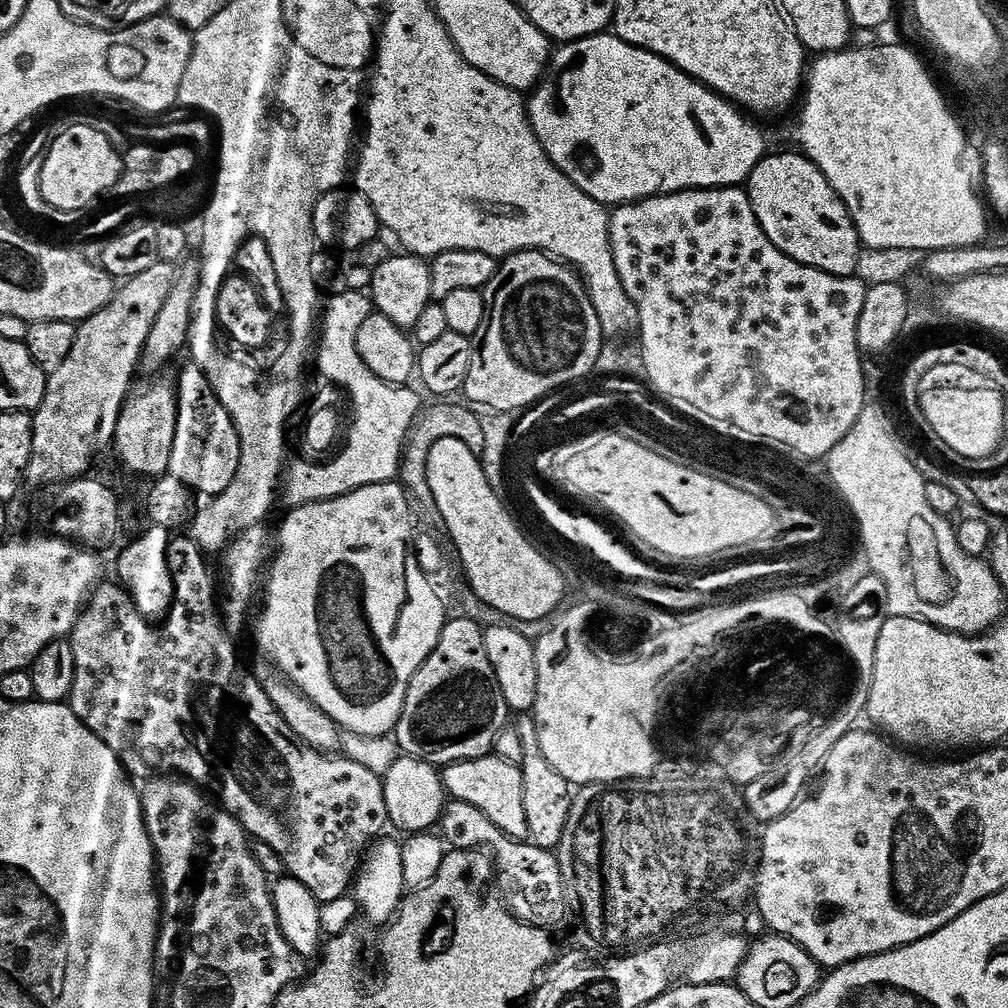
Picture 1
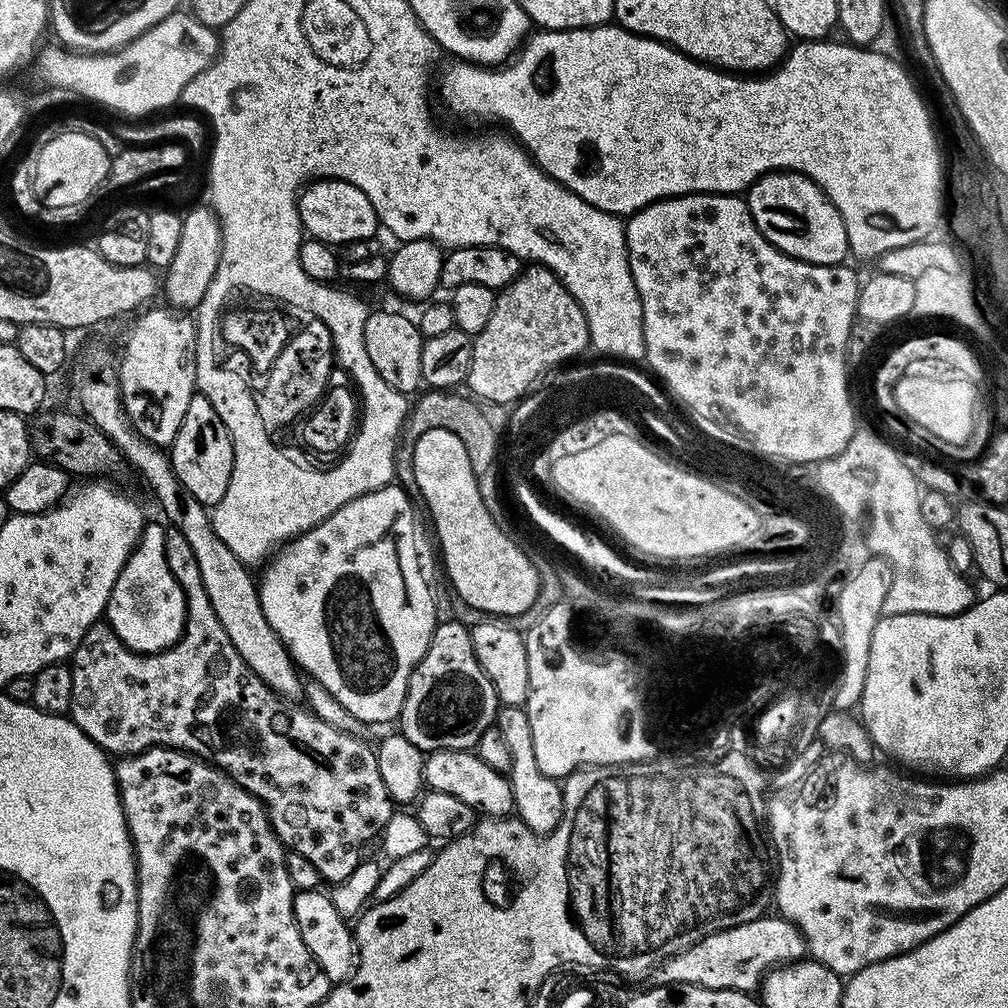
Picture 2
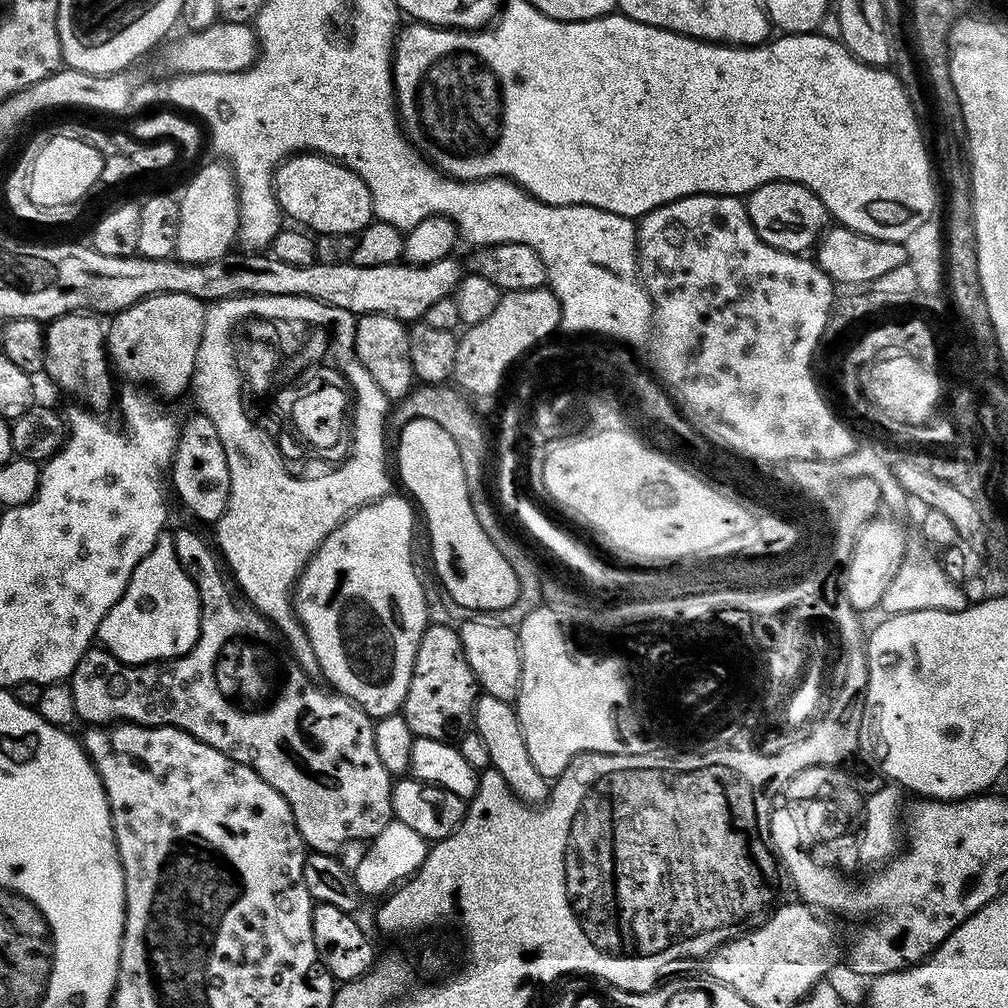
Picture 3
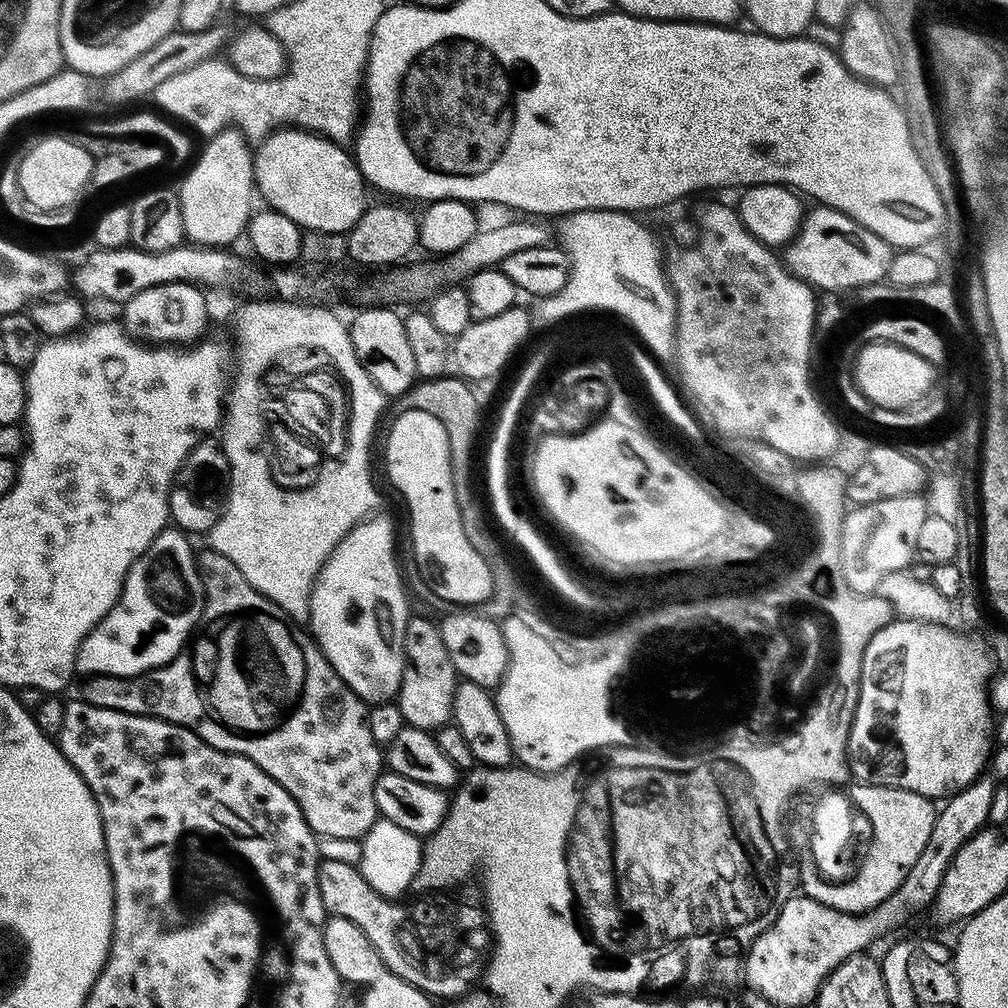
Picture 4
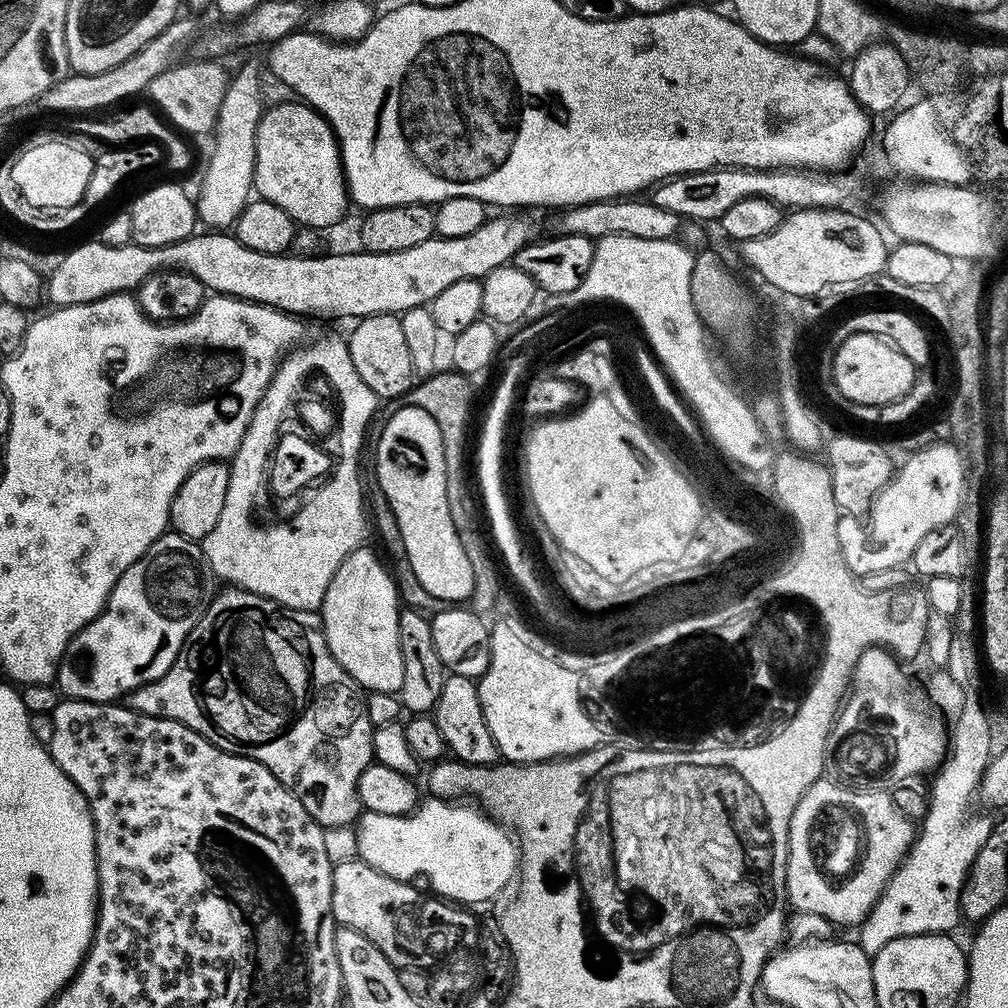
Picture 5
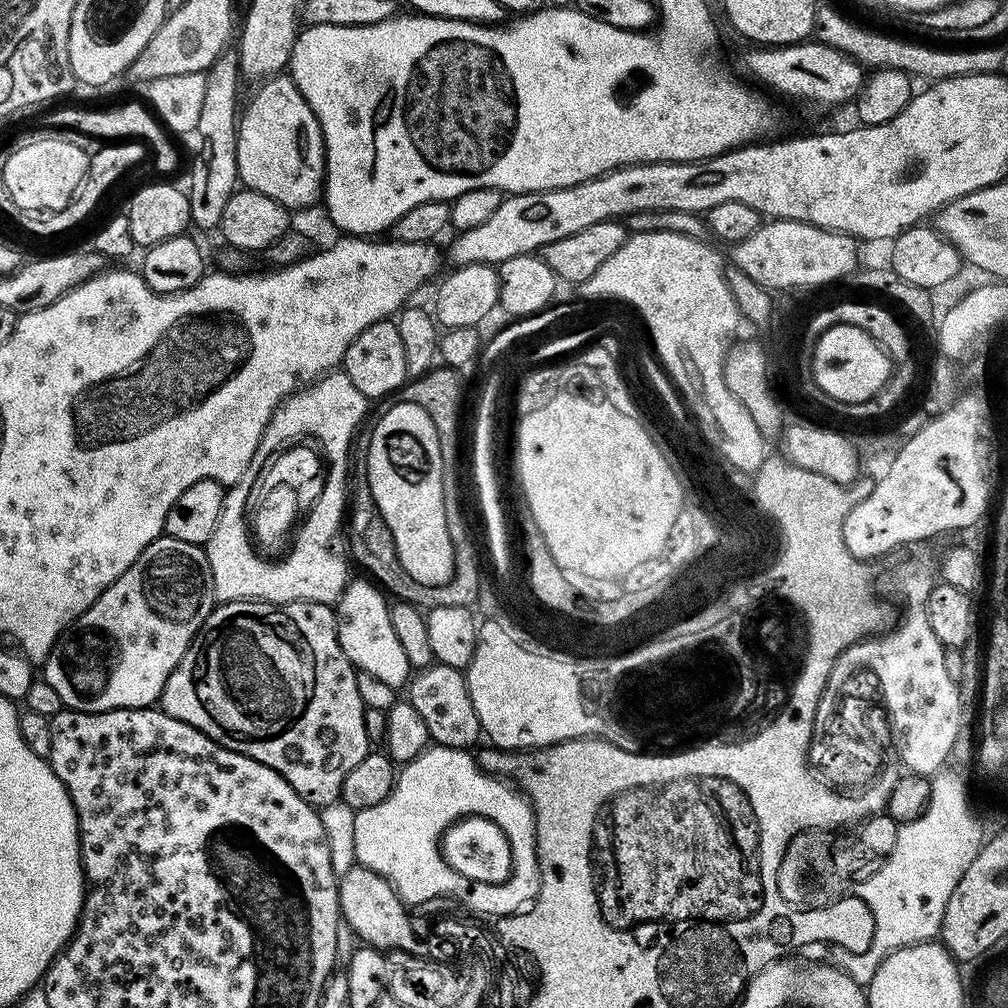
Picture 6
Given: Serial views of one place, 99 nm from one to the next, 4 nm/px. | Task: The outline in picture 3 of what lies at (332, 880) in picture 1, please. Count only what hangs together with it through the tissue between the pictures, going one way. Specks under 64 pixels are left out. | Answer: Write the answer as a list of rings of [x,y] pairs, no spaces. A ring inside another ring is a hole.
[[[184,528],[180,533],[172,536],[172,541],[176,547],[178,562],[182,566],[182,570],[186,570],[186,574],[194,582],[194,586],[198,590],[198,598],[200,599],[200,633],[196,639],[196,644],[190,649],[185,656],[178,656],[175,660],[166,660],[163,662],[153,662],[150,664],[123,664],[118,658],[114,658],[103,646],[93,646],[82,654],[82,658],[78,662],[78,666],[72,671],[70,683],[72,685],[72,693],[74,694],[74,710],[77,717],[88,726],[111,726],[117,722],[125,724],[144,724],[148,728],[181,728],[183,732],[189,732],[194,738],[198,738],[202,742],[206,742],[206,746],[214,746],[214,750],[222,750],[222,754],[226,754],[230,758],[234,758],[238,762],[242,762],[246,766],[254,769],[263,780],[268,782],[270,786],[274,786],[274,790],[278,790],[278,794],[282,794],[282,798],[286,798],[286,802],[290,806],[290,810],[294,816],[296,829],[301,838],[304,839],[305,845],[313,853],[339,853],[339,848],[343,844],[348,844],[351,840],[364,840],[370,842],[383,830],[383,828],[392,823],[394,817],[392,814],[392,785],[394,783],[393,773],[386,770],[386,766],[382,766],[382,761],[378,759],[378,750],[374,750],[374,720],[367,712],[362,711],[353,700],[348,700],[345,696],[337,694],[335,691],[328,690],[324,693],[322,689],[315,688],[311,684],[309,673],[304,672],[295,663],[288,662],[284,665],[284,660],[276,652],[271,652],[268,648],[256,644],[260,632],[269,631],[270,625],[255,608],[251,606],[243,606],[239,608],[234,601],[228,597],[228,588],[220,581],[220,572],[216,569],[216,560],[218,564],[218,556],[215,551],[208,552],[206,545],[200,541],[200,536],[192,528]]]

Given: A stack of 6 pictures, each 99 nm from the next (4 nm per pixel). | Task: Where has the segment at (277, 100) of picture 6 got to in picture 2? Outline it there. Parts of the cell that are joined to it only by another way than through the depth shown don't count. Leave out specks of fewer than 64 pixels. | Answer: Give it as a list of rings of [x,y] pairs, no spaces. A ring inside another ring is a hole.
[[[314,180],[301,191],[298,203],[300,223],[311,239],[333,246],[343,246],[359,240],[371,240],[377,235],[378,221],[370,198],[366,198],[366,194],[358,190],[358,186],[350,186],[350,182]]]

